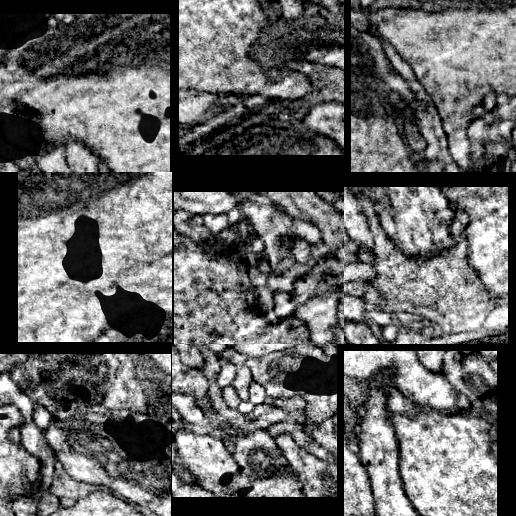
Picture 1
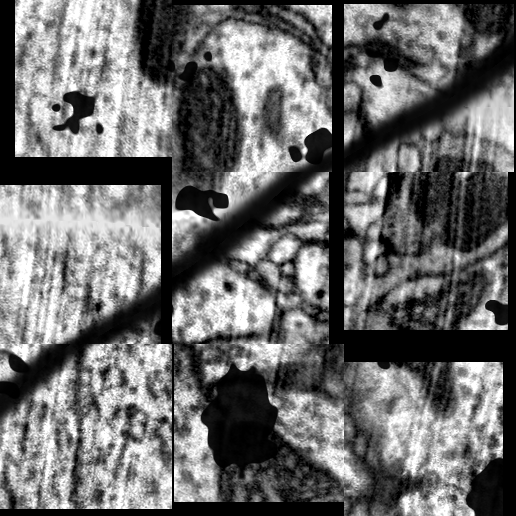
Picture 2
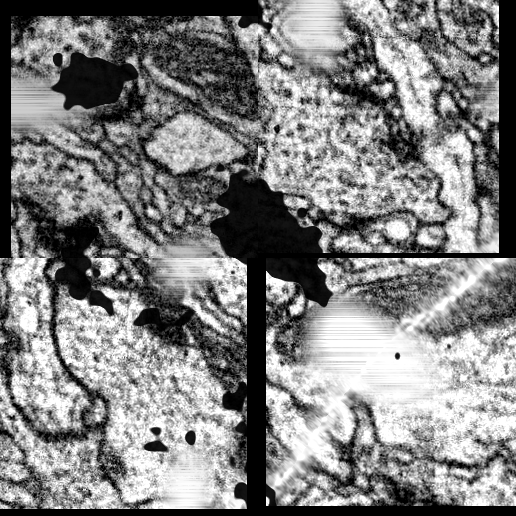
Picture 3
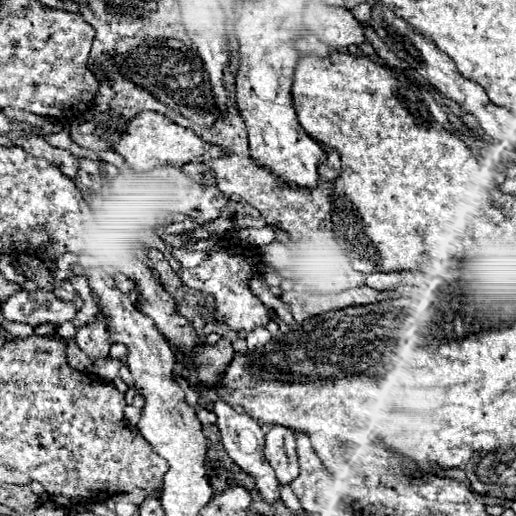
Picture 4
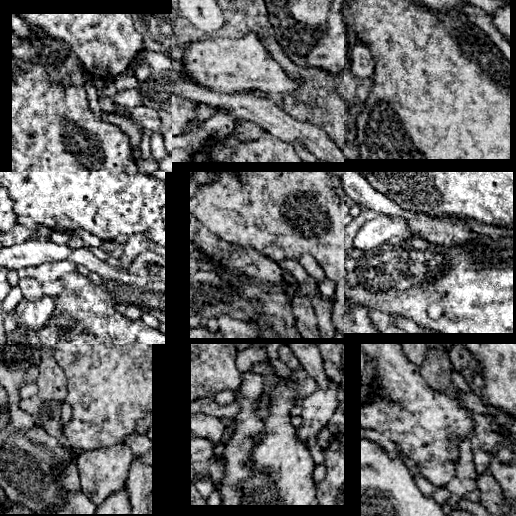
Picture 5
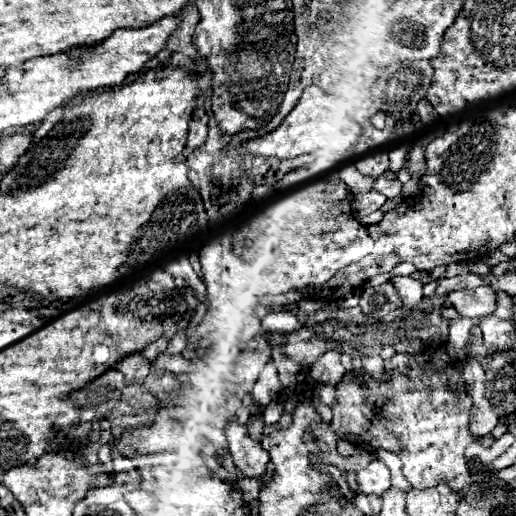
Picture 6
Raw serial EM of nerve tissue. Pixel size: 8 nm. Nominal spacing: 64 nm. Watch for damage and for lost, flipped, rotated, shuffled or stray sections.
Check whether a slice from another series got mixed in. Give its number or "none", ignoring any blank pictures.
2

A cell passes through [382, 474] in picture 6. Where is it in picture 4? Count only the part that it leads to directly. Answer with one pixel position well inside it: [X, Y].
[151, 514]

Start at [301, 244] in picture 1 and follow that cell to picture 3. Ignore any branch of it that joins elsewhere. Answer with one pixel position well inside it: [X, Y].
[444, 103]

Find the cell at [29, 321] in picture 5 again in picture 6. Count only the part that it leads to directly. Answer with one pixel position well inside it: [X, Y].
[498, 336]

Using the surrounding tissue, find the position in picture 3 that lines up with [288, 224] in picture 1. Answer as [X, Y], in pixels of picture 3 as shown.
[422, 74]

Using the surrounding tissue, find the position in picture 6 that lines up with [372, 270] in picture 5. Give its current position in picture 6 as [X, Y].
[175, 301]

